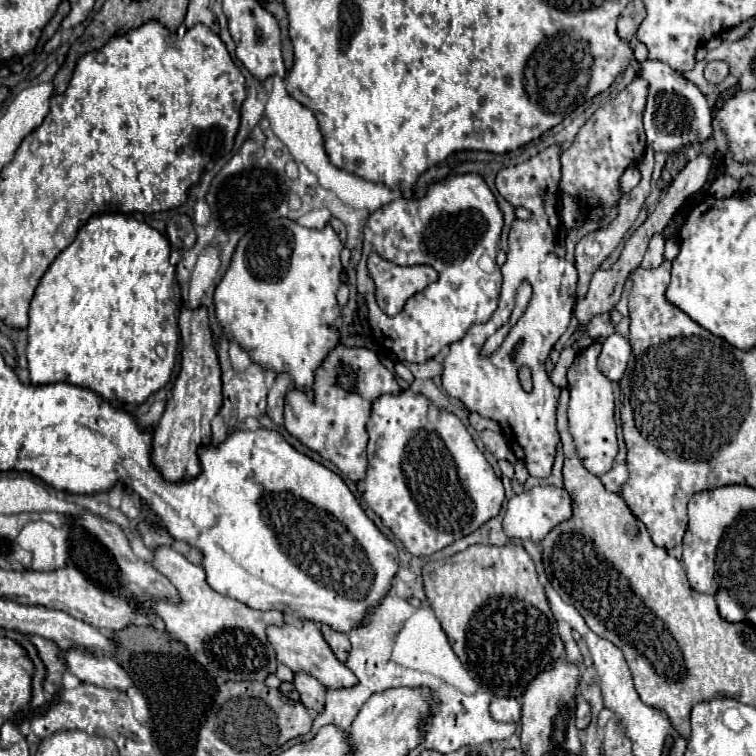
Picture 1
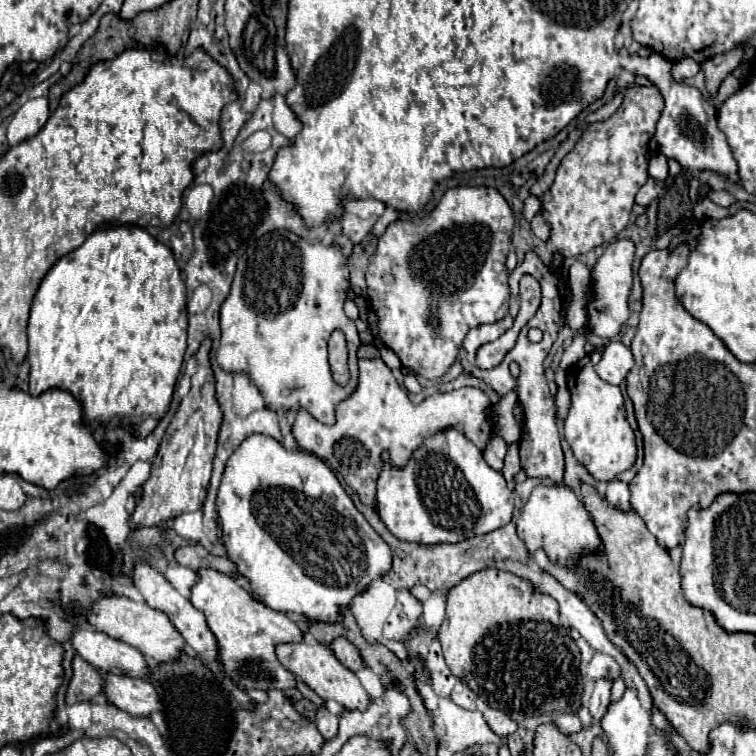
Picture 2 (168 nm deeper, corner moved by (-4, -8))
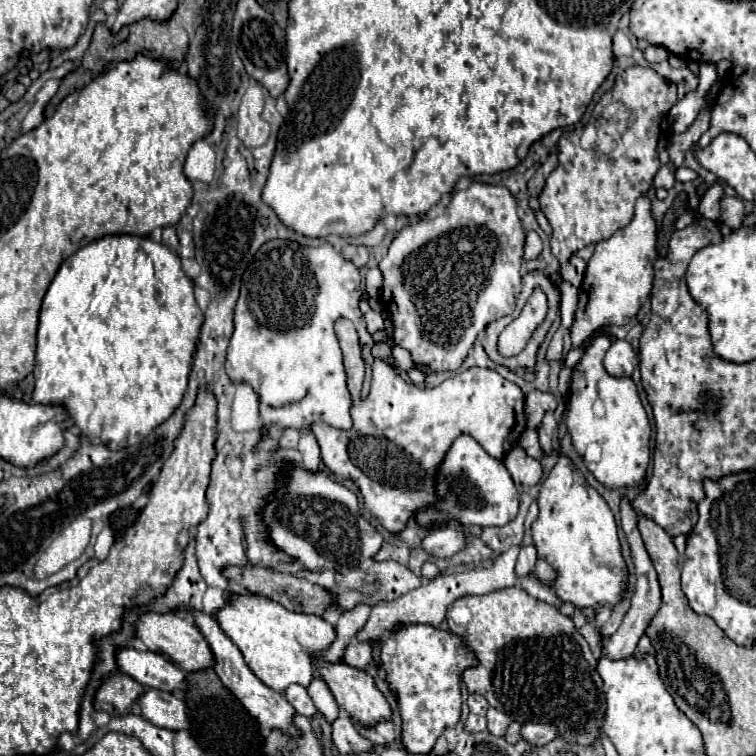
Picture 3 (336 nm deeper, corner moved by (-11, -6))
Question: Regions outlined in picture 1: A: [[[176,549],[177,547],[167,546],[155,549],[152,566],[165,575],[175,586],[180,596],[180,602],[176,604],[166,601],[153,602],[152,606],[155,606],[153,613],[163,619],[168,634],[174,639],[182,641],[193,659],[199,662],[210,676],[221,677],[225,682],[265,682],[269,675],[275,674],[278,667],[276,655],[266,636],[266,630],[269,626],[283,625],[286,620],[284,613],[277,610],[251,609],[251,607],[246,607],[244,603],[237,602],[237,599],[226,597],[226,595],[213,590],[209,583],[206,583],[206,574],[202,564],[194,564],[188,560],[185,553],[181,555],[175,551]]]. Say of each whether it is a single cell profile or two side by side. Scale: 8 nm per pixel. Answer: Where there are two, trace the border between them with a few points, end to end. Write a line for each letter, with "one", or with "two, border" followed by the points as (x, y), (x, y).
A: one

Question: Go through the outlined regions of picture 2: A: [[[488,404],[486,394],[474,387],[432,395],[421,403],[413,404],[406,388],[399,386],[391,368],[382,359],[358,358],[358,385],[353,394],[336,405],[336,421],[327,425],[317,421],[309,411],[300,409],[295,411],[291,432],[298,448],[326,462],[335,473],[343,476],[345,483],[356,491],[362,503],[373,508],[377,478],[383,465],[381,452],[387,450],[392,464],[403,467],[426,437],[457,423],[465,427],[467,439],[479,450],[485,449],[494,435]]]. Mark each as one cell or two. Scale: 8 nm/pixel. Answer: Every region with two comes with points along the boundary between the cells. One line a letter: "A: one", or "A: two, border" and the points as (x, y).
A: one

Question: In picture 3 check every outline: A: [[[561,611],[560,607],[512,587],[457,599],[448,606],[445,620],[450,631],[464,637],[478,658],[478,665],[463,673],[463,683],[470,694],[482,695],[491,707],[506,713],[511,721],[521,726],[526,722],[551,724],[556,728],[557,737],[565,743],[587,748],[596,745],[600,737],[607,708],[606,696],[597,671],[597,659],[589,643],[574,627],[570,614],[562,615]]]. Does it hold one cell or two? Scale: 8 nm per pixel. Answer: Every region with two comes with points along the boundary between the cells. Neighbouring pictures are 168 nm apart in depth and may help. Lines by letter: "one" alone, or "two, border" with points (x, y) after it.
A: one

